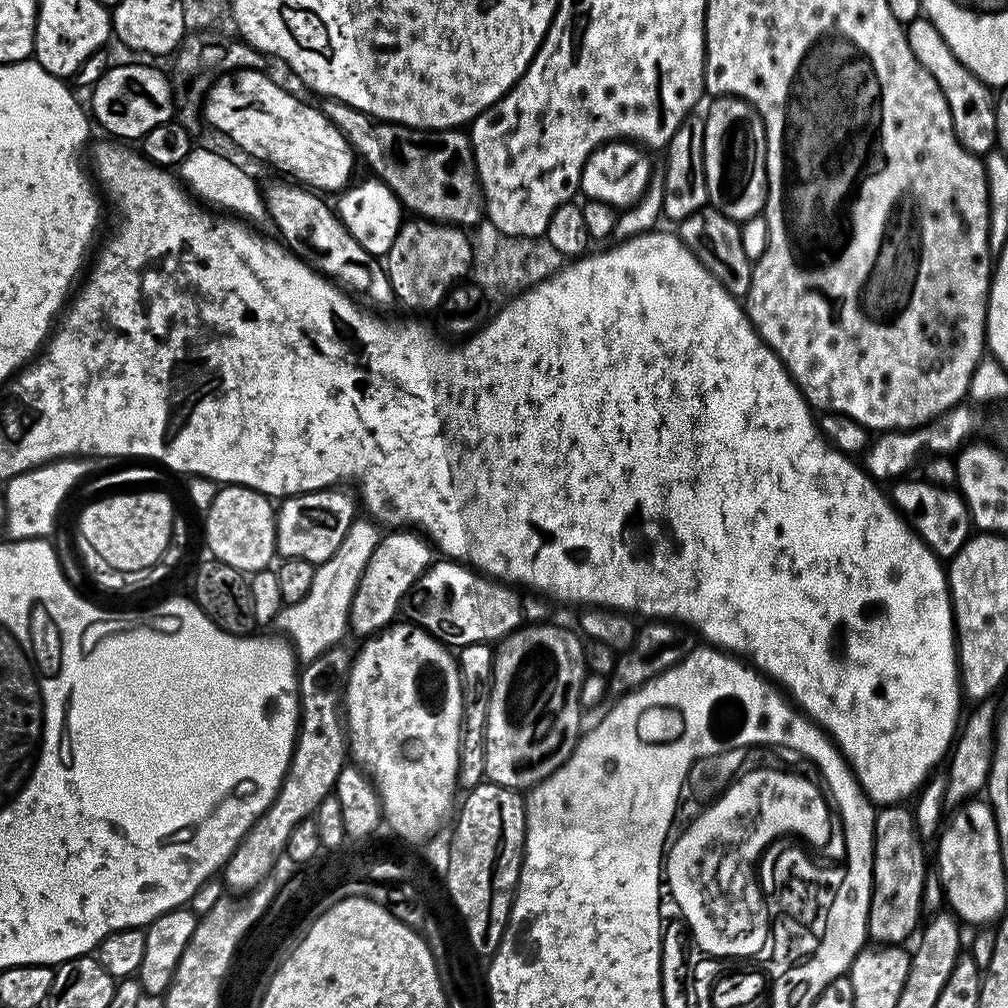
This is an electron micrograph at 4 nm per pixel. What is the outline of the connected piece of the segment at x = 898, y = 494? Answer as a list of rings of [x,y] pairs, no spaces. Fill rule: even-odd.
[[[923,478],[908,479],[901,479],[891,485],[893,488],[892,492],[890,491],[890,499],[893,505],[899,509],[912,531],[937,558],[951,558],[969,538],[969,505],[964,505],[963,498],[958,493],[951,492],[951,487],[937,486]]]

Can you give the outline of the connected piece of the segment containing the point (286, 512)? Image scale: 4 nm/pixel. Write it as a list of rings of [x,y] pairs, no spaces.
[[[333,486],[308,490],[299,496],[283,497],[278,504],[278,516],[281,525],[284,524],[287,529],[285,532],[283,529],[282,536],[276,539],[277,553],[289,560],[305,560],[307,564],[313,566],[325,564],[334,554],[334,550],[338,550],[338,546],[342,546],[342,538],[346,538],[346,530],[350,530],[350,526],[358,518],[358,512],[356,512],[356,504],[358,508],[357,497],[353,493],[352,497],[346,489],[347,487],[344,486]]]

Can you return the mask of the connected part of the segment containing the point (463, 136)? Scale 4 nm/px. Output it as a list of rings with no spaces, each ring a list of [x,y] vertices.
[[[324,98],[318,107],[336,129],[346,138],[353,153],[361,161],[364,160],[372,167],[371,175],[395,194],[401,205],[408,208],[409,213],[417,217],[434,220],[437,224],[454,224],[457,226],[476,226],[481,223],[484,211],[484,197],[480,190],[480,179],[476,173],[476,163],[472,153],[472,142],[469,133],[455,128],[443,130],[421,130],[419,128],[405,128],[402,124],[377,122],[362,110],[350,106],[341,100]]]

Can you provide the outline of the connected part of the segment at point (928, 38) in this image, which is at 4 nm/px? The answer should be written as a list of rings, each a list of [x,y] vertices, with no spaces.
[[[917,18],[906,25],[910,50],[918,62],[938,82],[942,94],[948,99],[952,125],[960,145],[975,156],[983,157],[997,147],[996,101],[994,92],[979,76],[975,76],[961,60],[952,53],[946,38],[938,34],[938,26],[927,18]]]

